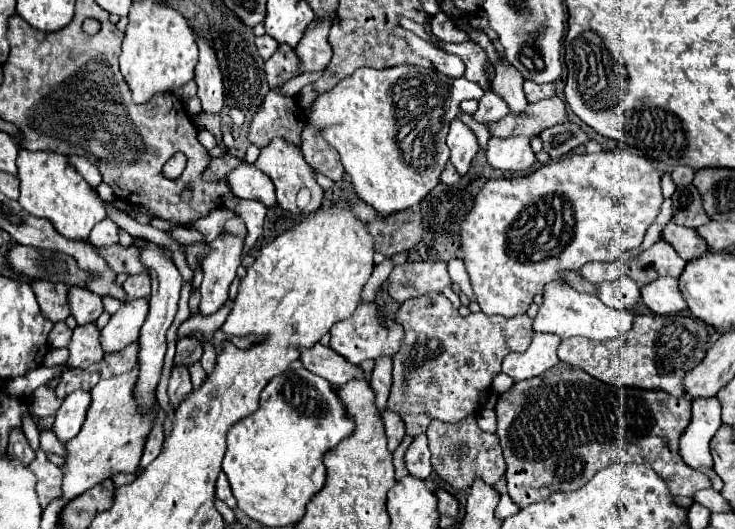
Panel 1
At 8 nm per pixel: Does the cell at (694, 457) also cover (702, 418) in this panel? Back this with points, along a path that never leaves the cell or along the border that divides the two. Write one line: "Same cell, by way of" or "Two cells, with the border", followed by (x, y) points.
Same cell, by way of (696, 438)

